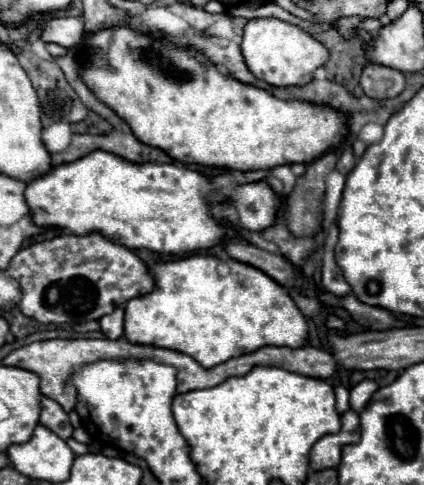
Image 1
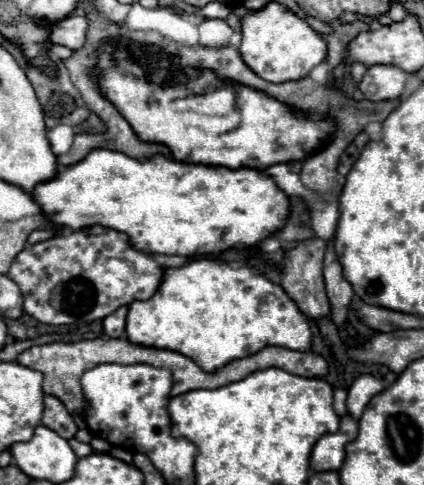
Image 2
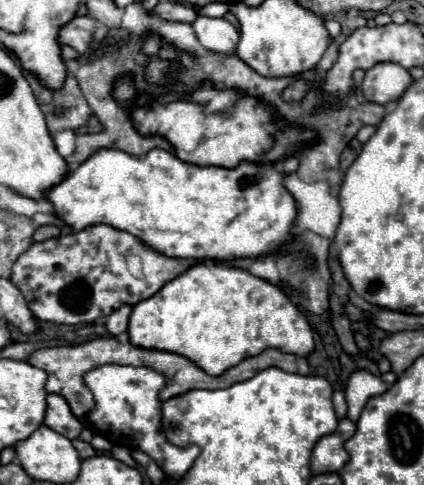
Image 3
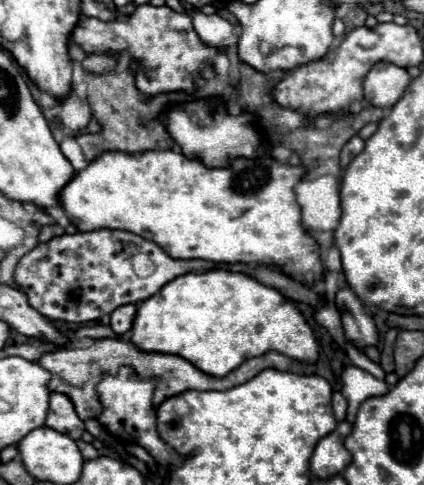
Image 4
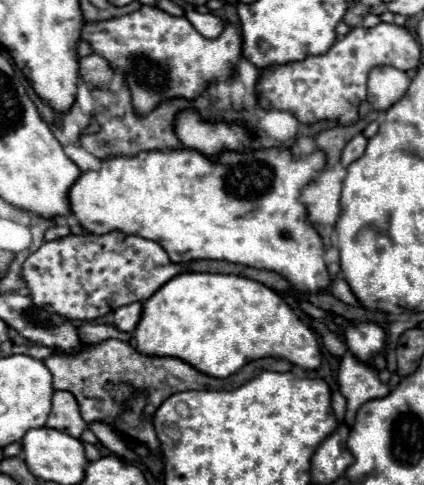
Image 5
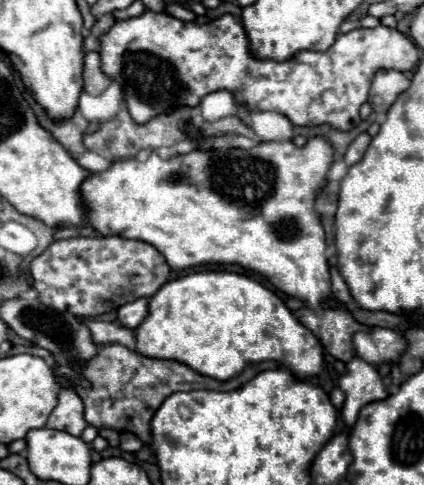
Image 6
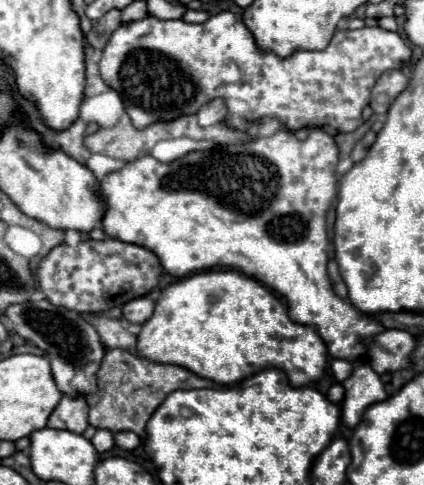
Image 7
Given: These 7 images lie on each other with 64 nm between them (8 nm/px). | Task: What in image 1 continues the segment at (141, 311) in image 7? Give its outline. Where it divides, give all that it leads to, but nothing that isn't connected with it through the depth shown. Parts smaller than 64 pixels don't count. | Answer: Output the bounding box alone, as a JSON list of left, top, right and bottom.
[100,308,124,340]

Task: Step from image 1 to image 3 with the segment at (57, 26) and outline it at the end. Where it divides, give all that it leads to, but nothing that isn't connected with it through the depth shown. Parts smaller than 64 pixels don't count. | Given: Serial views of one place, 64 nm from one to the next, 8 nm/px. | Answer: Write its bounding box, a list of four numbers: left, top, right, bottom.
[58,16,94,54]

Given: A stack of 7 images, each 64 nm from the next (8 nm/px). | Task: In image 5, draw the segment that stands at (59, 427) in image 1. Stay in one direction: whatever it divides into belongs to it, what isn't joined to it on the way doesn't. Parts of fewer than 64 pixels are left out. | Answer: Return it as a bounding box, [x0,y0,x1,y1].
[46,392,88,438]

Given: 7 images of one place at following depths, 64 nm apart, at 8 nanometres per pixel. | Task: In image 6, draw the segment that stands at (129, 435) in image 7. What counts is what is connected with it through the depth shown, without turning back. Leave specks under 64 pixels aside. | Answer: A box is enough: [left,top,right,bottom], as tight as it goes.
[119,432,143,452]

